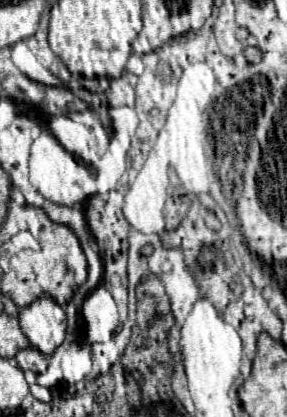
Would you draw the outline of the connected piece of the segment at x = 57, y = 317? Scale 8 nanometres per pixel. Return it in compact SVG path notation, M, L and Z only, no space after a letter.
M48 297L20 309L20 327L30 345L42 355L54 353L66 335L66 313Z

